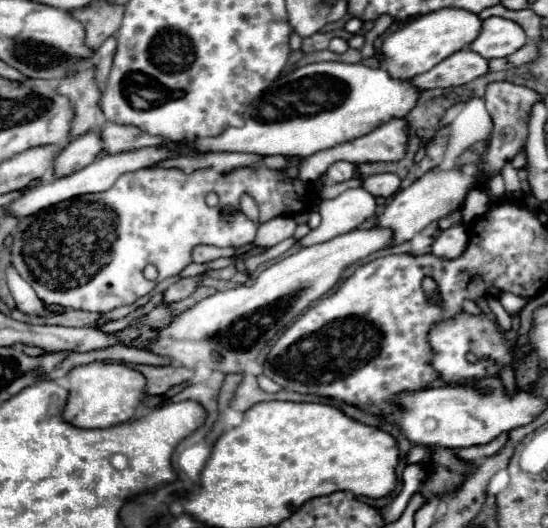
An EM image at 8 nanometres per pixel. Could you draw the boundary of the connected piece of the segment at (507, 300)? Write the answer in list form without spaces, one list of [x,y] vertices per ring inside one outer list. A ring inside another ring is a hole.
[[[509,292],[501,294],[501,298],[499,298],[499,300],[501,300],[503,308],[505,308],[509,314],[523,310],[523,308],[525,308],[525,304],[527,304],[527,300],[525,300],[525,298],[521,298],[521,296],[515,296],[515,294],[509,294]]]

